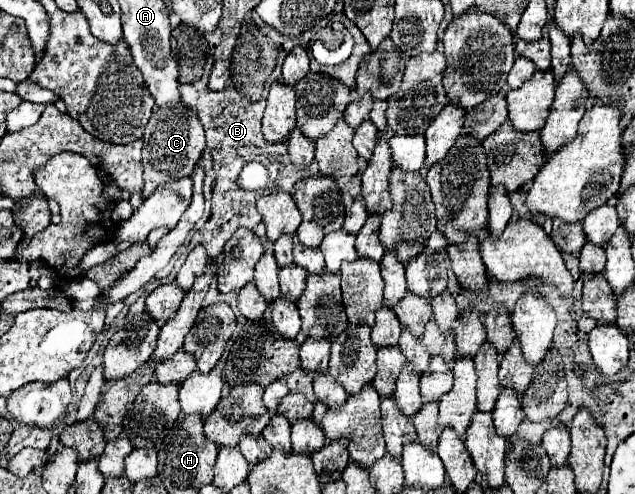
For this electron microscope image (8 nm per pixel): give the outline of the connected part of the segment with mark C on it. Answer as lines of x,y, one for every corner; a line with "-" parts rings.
184,103
178,105
162,105
162,109
154,109
144,135
142,135
142,163
144,168
144,186
142,198
146,199
154,189
174,177
186,177
192,173
194,165
198,163
206,141
204,141
204,127
198,115
186,107

